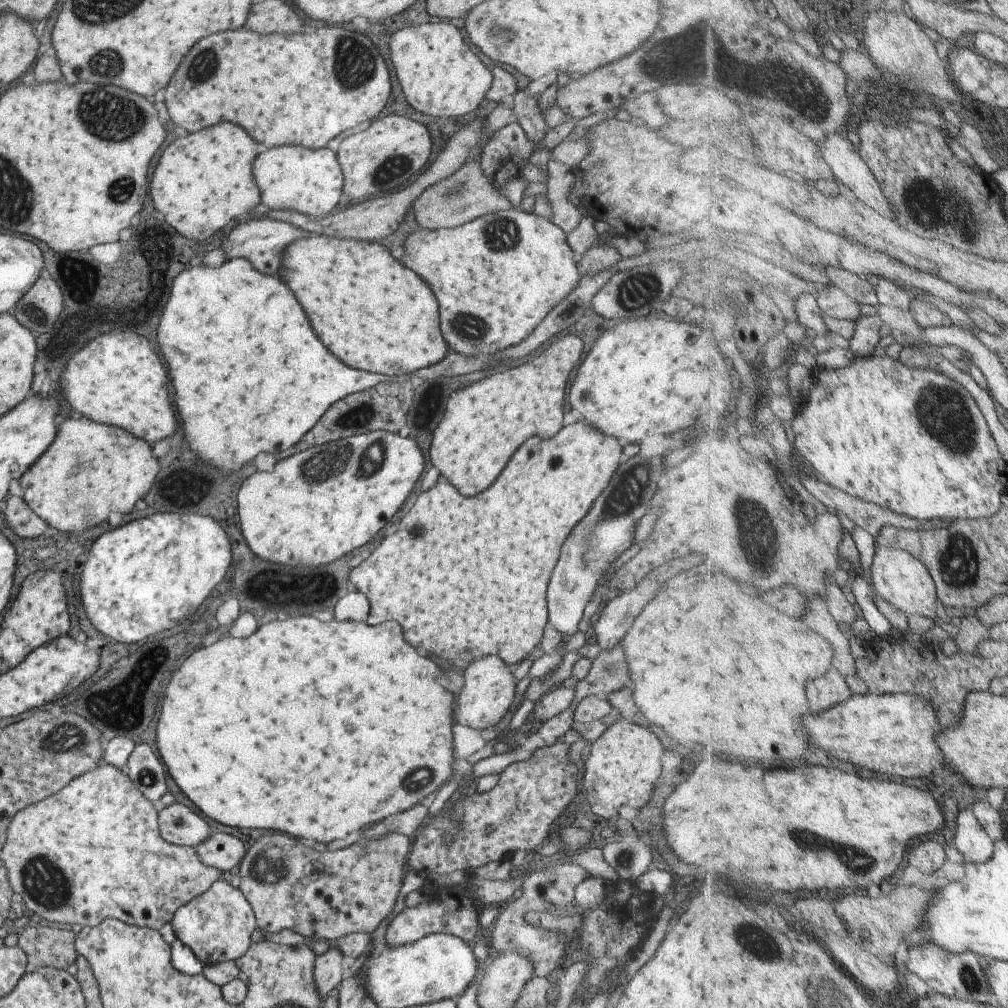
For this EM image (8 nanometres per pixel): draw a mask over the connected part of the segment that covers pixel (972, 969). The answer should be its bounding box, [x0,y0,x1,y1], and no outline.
[906,941,994,1003]

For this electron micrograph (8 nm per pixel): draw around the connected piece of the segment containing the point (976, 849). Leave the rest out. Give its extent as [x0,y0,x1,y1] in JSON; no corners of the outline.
[953,807,995,863]

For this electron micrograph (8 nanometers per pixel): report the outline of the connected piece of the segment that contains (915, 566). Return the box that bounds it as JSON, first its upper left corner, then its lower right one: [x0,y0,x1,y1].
[870,544,940,621]

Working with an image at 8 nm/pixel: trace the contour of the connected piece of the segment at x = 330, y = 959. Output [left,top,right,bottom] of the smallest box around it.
[312,945,341,1000]

